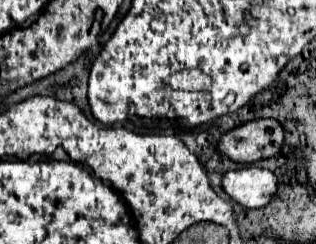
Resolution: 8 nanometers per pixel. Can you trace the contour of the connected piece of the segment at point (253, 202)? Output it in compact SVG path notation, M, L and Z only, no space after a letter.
M246 166L230 170L222 178L222 188L244 208L262 208L278 192L278 180L274 172L258 166Z

